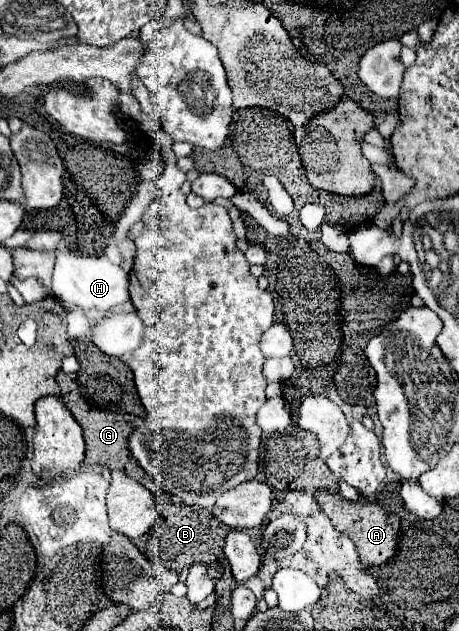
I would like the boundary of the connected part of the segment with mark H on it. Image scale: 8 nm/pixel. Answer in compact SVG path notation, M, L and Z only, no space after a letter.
M57 251L57 263L53 271L53 293L65 303L77 305L81 311L109 311L129 301L129 275L113 265L107 257L77 257L69 251Z

